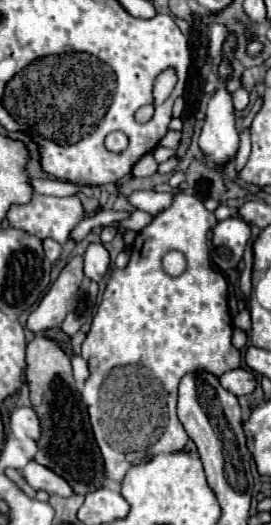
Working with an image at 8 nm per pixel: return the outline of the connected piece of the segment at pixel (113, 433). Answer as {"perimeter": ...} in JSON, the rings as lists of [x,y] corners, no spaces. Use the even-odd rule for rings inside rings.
{"perimeter":[[[176,193],[174,197],[174,203],[160,211],[152,223],[148,227],[144,227],[134,243],[132,243],[132,251],[130,251],[130,263],[124,267],[124,269],[114,269],[110,279],[108,279],[108,285],[102,293],[102,301],[98,305],[98,311],[94,315],[94,321],[92,321],[92,327],[82,343],[82,357],[88,361],[88,371],[90,371],[90,377],[84,381],[82,385],[82,399],[88,407],[88,415],[90,415],[90,421],[92,421],[92,431],[94,431],[94,437],[96,437],[96,443],[100,447],[100,453],[104,457],[104,475],[106,479],[112,479],[112,481],[122,481],[124,475],[128,473],[130,467],[134,465],[140,465],[160,453],[178,453],[184,449],[184,445],[188,443],[188,435],[182,427],[182,423],[178,421],[178,415],[176,415],[176,397],[178,397],[178,383],[180,379],[186,375],[186,373],[194,373],[194,371],[210,371],[214,375],[222,375],[226,371],[232,371],[236,367],[240,367],[240,351],[232,345],[230,337],[232,337],[232,317],[228,313],[228,301],[226,301],[226,293],[228,293],[228,283],[226,279],[222,277],[222,273],[210,263],[210,255],[208,255],[208,233],[210,229],[216,225],[216,217],[214,213],[210,213],[204,203],[198,199],[198,197],[192,197],[192,195],[186,195],[186,193]],[[168,251],[182,251],[186,261],[188,261],[188,267],[186,271],[180,275],[180,277],[170,277],[162,271],[162,257],[168,253]]]}

